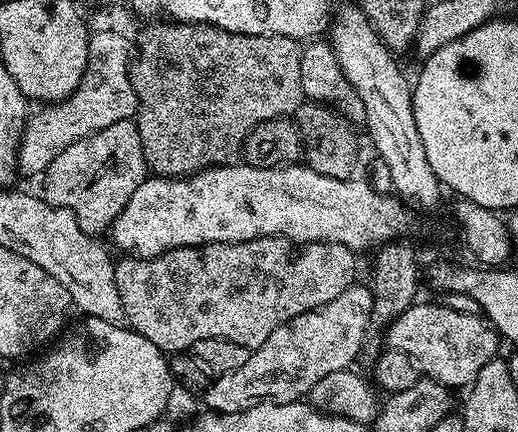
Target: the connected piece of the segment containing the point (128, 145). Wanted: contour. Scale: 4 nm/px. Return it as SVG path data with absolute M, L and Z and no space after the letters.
M120 120L107 130L91 133L87 138L67 146L47 166L43 173L45 192L43 198L56 208L66 208L75 214L79 226L94 238L101 238L110 231L115 218L127 206L131 194L147 178L145 155L139 130L133 120Z

